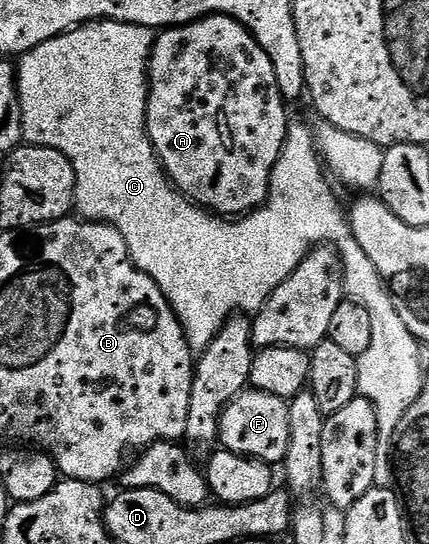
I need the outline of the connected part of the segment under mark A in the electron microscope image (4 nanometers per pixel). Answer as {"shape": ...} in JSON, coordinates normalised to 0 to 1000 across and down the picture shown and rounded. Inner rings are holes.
{"shape":[[[469,31],[441,46],[380,53],[361,66],[345,129],[340,239],[387,324],[452,375],[543,403],[592,390],[620,371],[629,324],[667,261],[667,199],[625,94],[545,33]]]}

